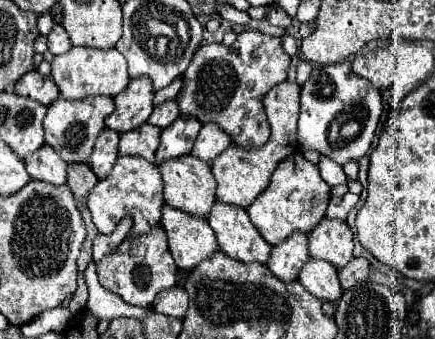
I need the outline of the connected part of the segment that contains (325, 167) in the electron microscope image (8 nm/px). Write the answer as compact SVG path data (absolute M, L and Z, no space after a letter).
M321 157L319 161L319 171L321 171L321 177L333 187L333 185L341 185L341 183L347 183L345 179L345 173L343 173L343 167L341 165L335 165L335 161L327 161L325 157Z

